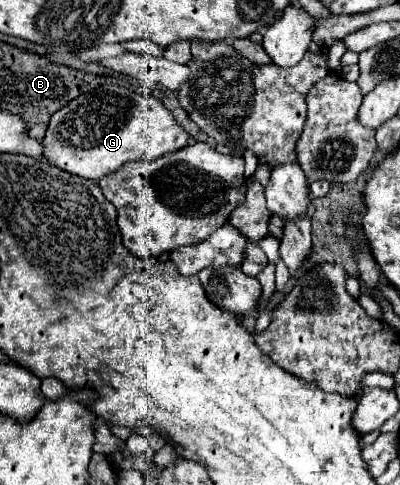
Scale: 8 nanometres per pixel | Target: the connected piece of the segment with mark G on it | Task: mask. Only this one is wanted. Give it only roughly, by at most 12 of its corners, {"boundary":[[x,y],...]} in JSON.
{"boundary":[[102,84],[54,112],[52,166],[90,180],[188,134],[156,98]]}

